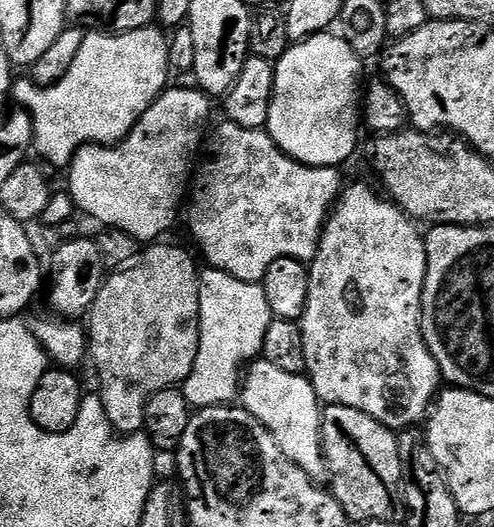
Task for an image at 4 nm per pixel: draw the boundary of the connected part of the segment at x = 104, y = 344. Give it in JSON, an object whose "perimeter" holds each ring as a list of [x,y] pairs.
{"perimeter":[[[158,241],[139,254],[133,265],[113,272],[103,283],[88,316],[88,355],[94,358],[102,404],[114,430],[137,435],[146,426],[144,409],[160,389],[181,384],[192,373],[198,352],[198,276],[200,267],[182,247]]]}

